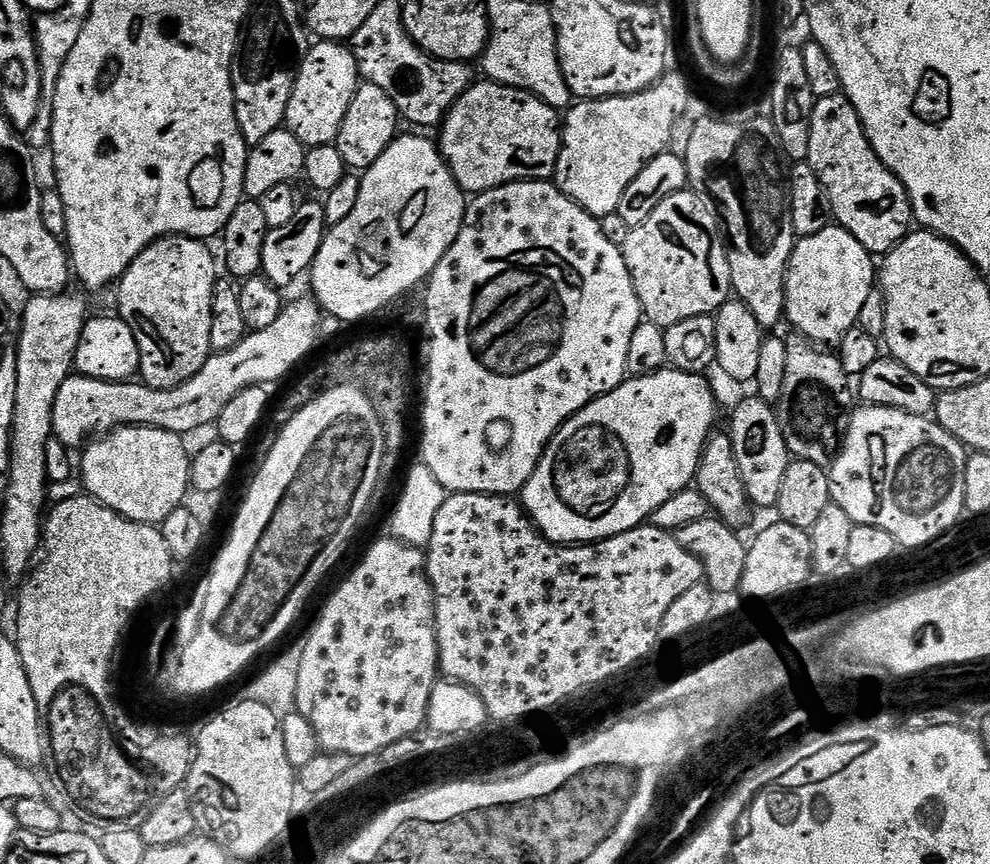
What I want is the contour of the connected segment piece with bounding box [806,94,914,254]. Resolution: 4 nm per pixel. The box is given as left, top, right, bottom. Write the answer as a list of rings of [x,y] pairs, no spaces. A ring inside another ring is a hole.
[[[837,94],[819,97],[812,111],[812,119],[806,128],[806,136],[807,132],[808,156],[806,156],[806,163],[812,167],[814,174],[818,174],[822,186],[828,191],[828,197],[832,200],[832,215],[835,223],[850,234],[854,234],[854,238],[858,238],[858,242],[862,242],[862,246],[867,252],[873,254],[891,252],[913,227],[912,201],[908,198],[908,191],[904,189],[904,183],[880,161],[876,151],[872,149],[872,143],[869,142],[862,122],[847,96]]]

